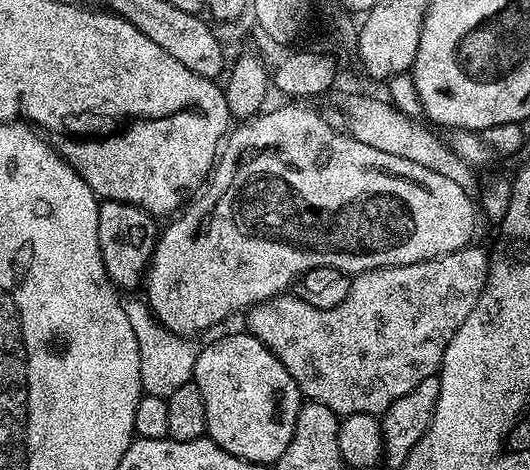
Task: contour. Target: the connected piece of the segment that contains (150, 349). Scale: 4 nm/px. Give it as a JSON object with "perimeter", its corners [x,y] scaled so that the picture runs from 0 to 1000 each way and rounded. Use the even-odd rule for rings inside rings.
{"perimeter":[[[234,630],[226,645],[249,694],[264,753],[264,791],[268,834],[275,840],[315,847],[332,834],[342,819],[366,804],[374,736],[351,715],[326,711],[294,685],[283,655],[272,638]]]}

